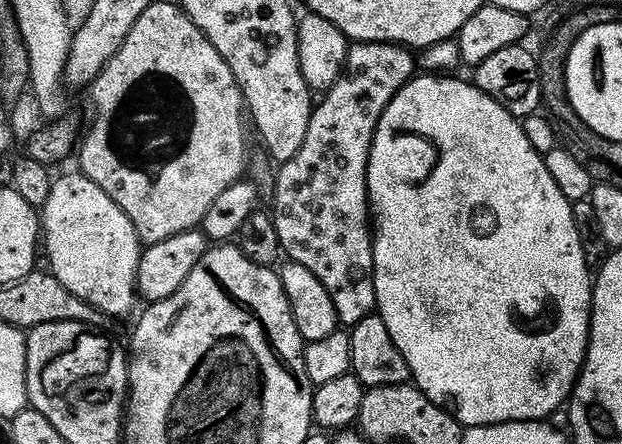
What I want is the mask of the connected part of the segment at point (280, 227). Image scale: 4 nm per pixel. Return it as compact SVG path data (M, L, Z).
M360 41L351 44L346 51L346 68L343 69L338 82L325 90L323 97L326 98L324 98L319 105L317 102L317 104L313 106L310 122L308 123L308 131L304 135L304 143L300 143L300 151L296 151L296 155L292 159L281 162L274 173L274 183L272 186L272 192L274 192L274 209L272 208L272 216L281 252L285 254L289 260L300 263L300 267L308 267L308 271L312 271L312 275L316 275L316 279L320 279L320 283L324 283L324 291L328 291L328 295L336 307L338 320L346 327L352 327L356 323L360 323L360 319L371 316L376 309L374 303L374 243L372 240L372 218L366 200L366 168L368 167L370 144L374 138L374 132L376 131L378 120L384 111L384 107L388 107L388 103L394 98L396 91L400 91L400 87L405 85L411 77L415 76L415 73L416 57L407 46L390 45L387 41Z

